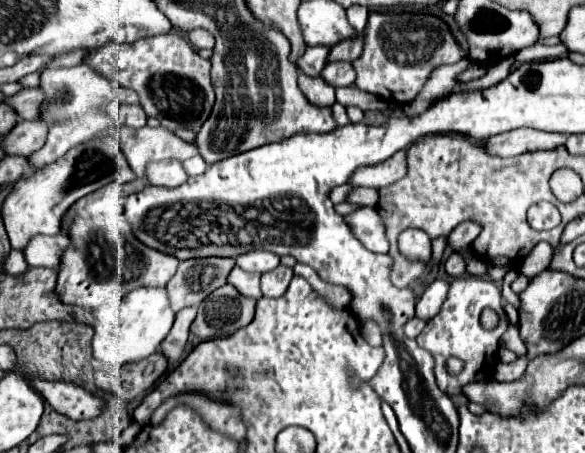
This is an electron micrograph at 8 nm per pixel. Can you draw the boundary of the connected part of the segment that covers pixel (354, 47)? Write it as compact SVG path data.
M357 34L353 38L347 38L347 40L341 40L333 46L333 50L329 52L329 62L333 60L343 60L343 62L353 62L361 56L361 48L365 46L365 36L363 34Z

